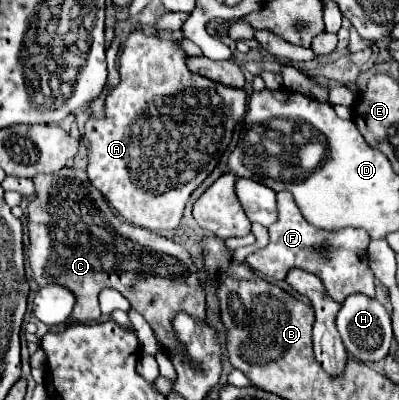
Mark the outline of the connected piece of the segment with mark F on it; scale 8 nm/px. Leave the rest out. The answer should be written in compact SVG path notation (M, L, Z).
M278 192L278 222L270 228L270 244L246 258L252 270L262 276L284 280L292 268L302 268L322 278L328 294L342 304L346 296L354 292L362 292L366 296L374 296L374 274L366 260L368 248L368 232L360 228L342 228L338 232L324 232L306 222L300 214L298 206L290 192Z

